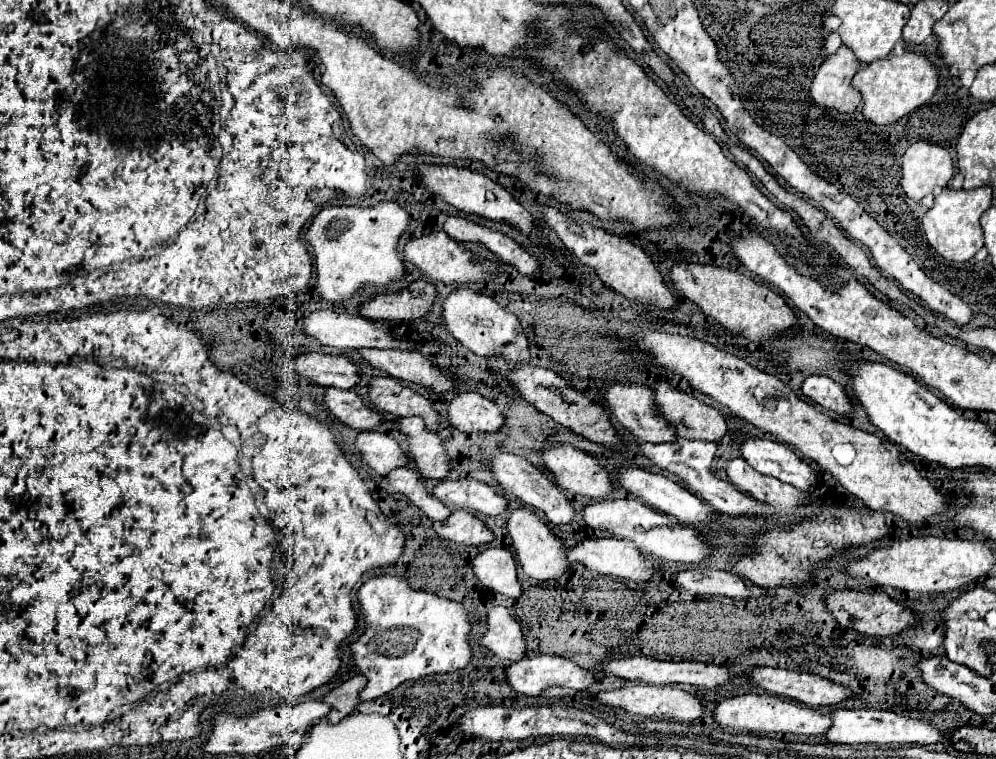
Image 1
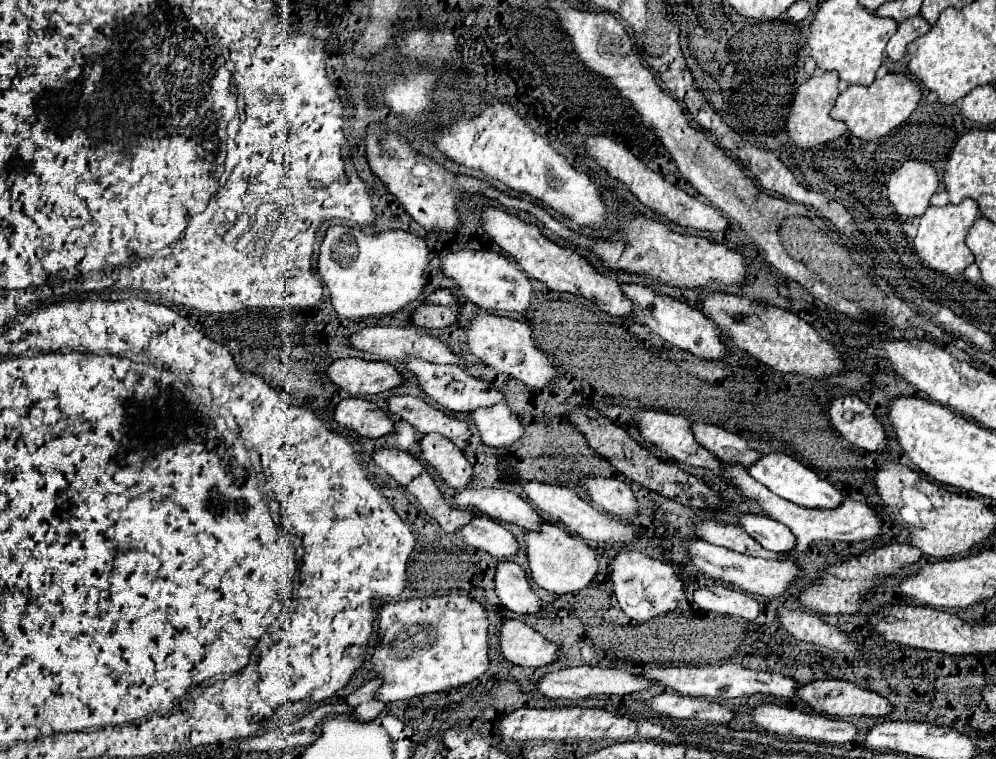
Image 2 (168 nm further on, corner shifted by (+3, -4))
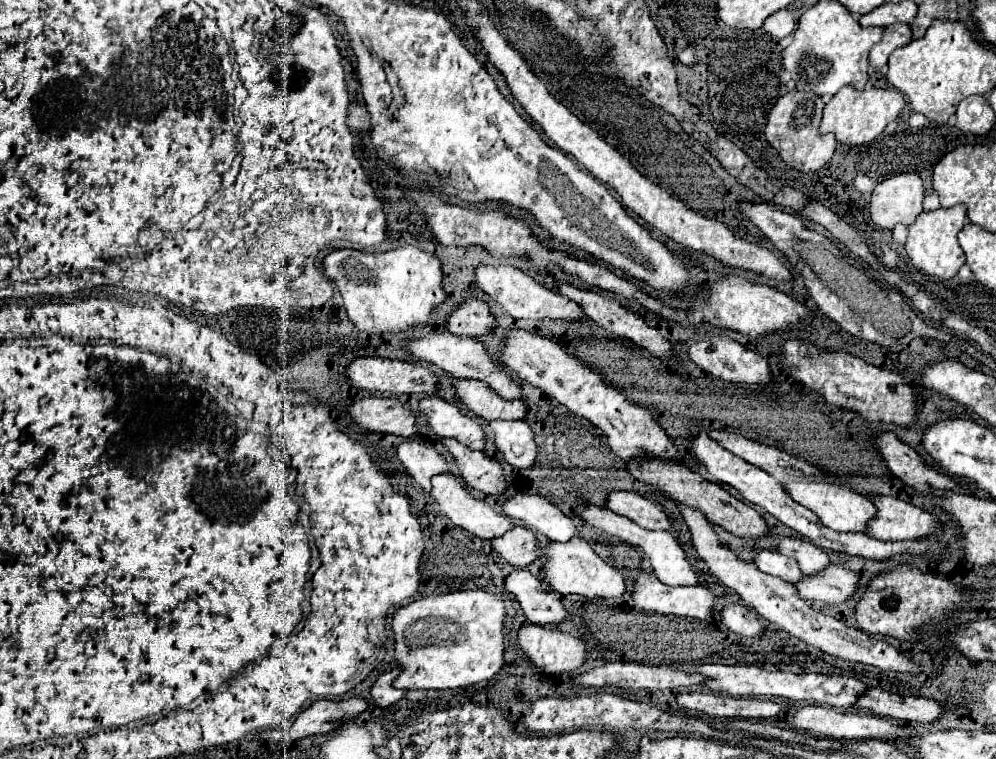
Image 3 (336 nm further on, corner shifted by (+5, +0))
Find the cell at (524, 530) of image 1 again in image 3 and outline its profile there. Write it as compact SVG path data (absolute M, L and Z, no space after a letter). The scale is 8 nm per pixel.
M574 536L574 540L568 540L568 542L550 540L544 556L546 556L546 562L542 566L544 580L558 594L564 594L564 596L580 594L584 598L596 600L596 598L618 598L626 590L624 578L620 576L620 572L610 564L606 564L584 538Z

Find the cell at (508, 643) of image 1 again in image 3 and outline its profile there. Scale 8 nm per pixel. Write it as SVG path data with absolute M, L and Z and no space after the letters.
M532 622L518 630L516 648L548 674L572 672L586 660L586 648L582 640L560 630L546 630Z

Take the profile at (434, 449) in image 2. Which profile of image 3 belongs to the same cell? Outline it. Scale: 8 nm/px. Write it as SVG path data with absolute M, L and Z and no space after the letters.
M442 438L442 446L448 450L448 454L458 466L460 476L470 488L480 490L484 494L504 492L506 480L502 474L502 466L494 458L488 458L484 452L466 448L454 438Z

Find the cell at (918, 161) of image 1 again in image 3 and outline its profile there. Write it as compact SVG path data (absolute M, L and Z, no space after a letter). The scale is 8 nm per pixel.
M900 172L880 182L870 200L870 216L876 226L892 230L896 224L910 226L922 212L924 182L914 172Z

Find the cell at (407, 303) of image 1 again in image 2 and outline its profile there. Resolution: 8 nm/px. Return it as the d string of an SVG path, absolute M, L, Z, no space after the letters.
M444 288L434 290L426 302L412 314L412 322L420 328L446 328L456 324L460 316L460 300Z

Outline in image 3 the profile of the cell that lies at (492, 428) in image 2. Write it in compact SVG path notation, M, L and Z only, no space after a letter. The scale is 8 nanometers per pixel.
M494 420L490 422L494 444L504 460L518 468L528 468L536 460L536 444L530 426L524 420Z

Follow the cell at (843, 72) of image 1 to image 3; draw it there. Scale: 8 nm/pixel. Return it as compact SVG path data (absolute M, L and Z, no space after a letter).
M788 92L782 98L778 98L776 106L772 108L766 124L766 140L780 152L780 158L800 170L800 172L814 172L820 170L834 154L836 150L836 140L834 136L826 134L820 136L820 120L822 120L822 108L824 100L820 96L810 96L810 92Z

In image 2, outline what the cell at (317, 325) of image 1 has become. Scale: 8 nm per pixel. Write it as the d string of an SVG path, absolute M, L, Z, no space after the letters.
M368 326L368 328L362 328L360 332L356 332L354 336L350 336L350 344L354 346L354 350L370 354L372 358L378 358L378 360L386 360L390 364L398 364L406 358L420 358L420 360L434 362L434 364L464 364L464 360L460 356L456 356L444 340L428 334L422 328L414 328L414 326L410 326L410 328Z

